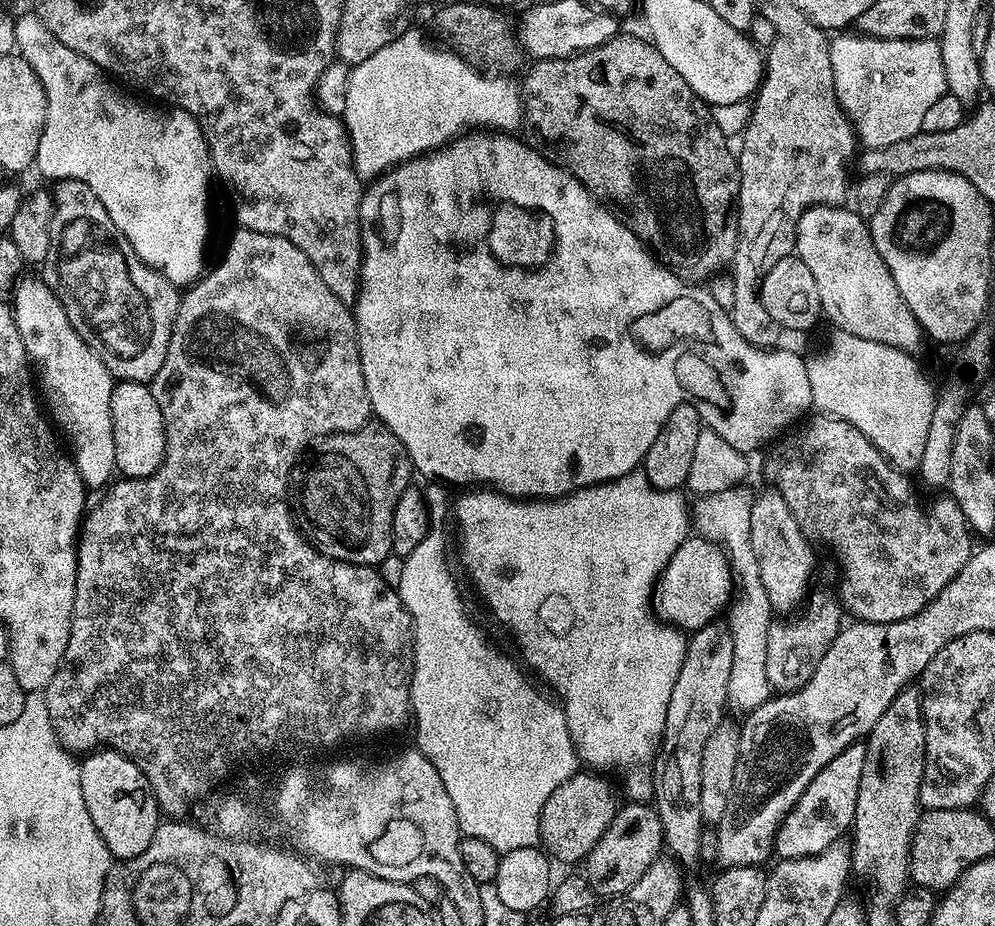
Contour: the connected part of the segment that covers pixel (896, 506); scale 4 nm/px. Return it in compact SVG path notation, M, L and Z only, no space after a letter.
M823 414L781 435L767 449L764 476L786 498L809 541L832 544L840 563L838 599L843 611L865 624L889 624L918 614L962 570L974 551L973 533L951 494L940 494L924 513L907 475L887 460L850 422Z

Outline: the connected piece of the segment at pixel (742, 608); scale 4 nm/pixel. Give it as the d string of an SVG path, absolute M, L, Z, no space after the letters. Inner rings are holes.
M748 486L720 490L718 494L699 497L690 508L690 520L698 527L699 535L713 540L723 547L732 566L738 595L731 601L726 620L734 638L734 660L730 666L728 702L740 714L747 714L762 706L773 695L774 689L766 678L766 634L772 625L774 613L770 598L766 598L766 586L758 574L758 558L754 558L754 546L750 546L750 510L754 492ZM696 523L696 524L695 524ZM740 596L740 597L739 597ZM732 612L732 613L731 613Z

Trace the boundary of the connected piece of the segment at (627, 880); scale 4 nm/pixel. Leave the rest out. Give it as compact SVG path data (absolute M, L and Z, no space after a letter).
M628 802L625 808L624 805L617 807L616 817L587 854L587 879L593 885L605 884L608 888L616 888L612 890L617 893L625 892L661 855L663 842L662 822L651 803Z

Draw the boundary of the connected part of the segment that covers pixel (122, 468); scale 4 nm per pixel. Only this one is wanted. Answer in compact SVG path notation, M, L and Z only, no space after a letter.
M139 380L113 383L110 394L110 426L113 434L115 471L130 480L152 476L164 457L164 423L162 412L158 410L152 389L147 383Z

